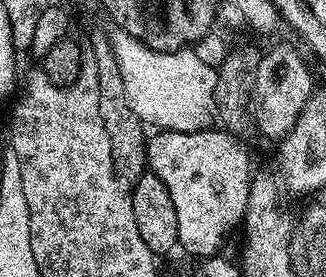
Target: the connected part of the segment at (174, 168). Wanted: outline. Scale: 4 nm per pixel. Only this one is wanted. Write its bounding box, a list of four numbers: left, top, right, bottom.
[148,129,254,256]

